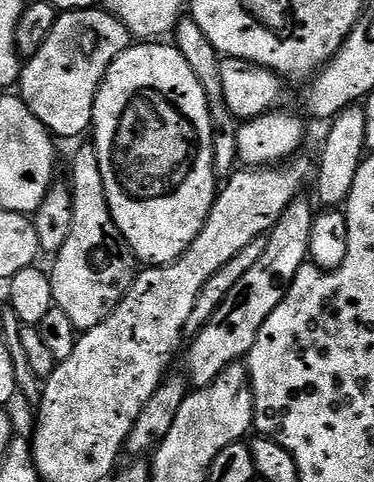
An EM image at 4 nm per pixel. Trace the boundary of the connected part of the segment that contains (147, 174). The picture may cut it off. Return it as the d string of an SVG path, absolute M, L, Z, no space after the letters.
M148 40L123 50L100 81L92 109L91 129L94 134L96 130L94 145L114 224L118 224L133 254L145 267L174 262L182 256L182 252L186 252L186 248L190 248L198 232L202 232L218 193L212 151L212 121L206 92L202 92L198 76L190 72L190 64L186 64L175 45L160 45L164 44Z

